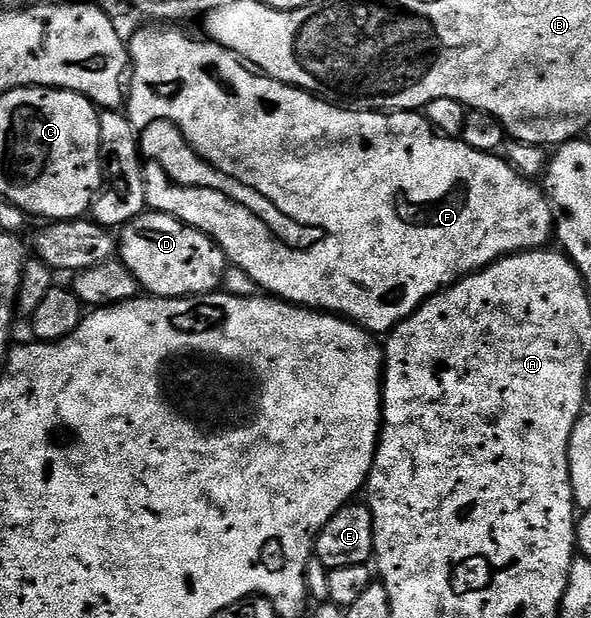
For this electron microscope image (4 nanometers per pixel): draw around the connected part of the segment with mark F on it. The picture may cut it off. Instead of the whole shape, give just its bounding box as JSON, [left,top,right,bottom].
[126,26,553,334]

